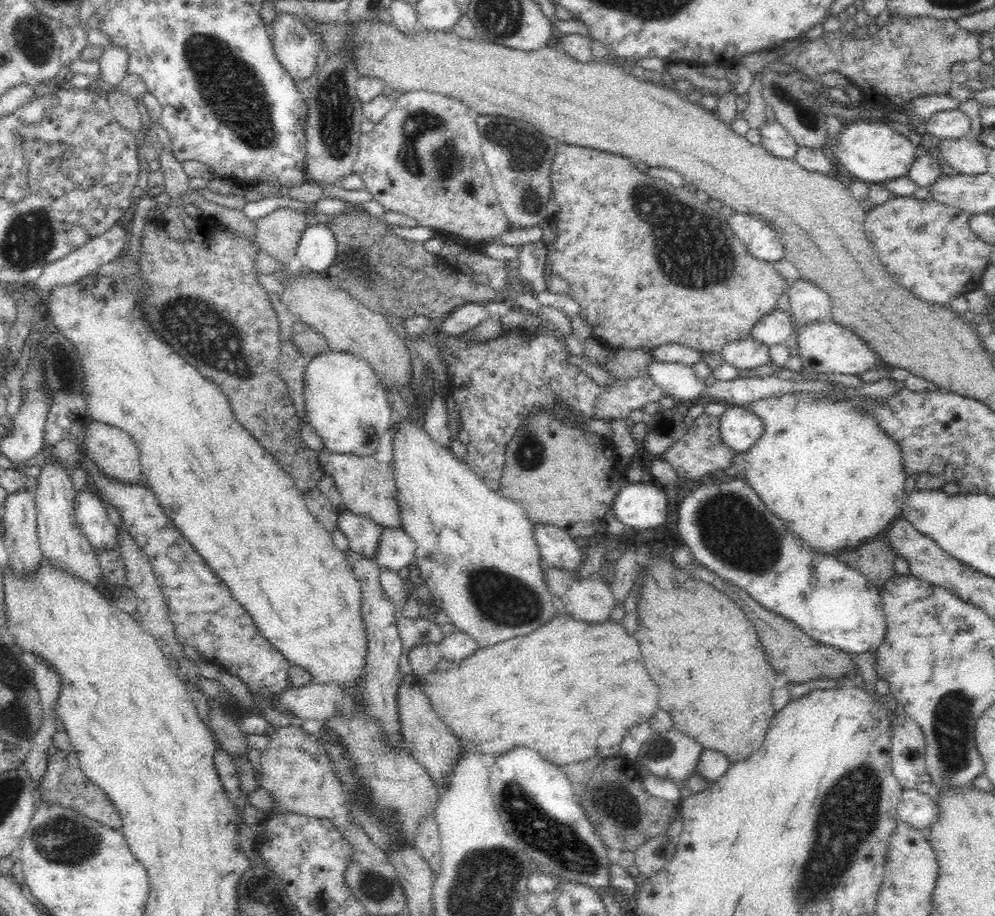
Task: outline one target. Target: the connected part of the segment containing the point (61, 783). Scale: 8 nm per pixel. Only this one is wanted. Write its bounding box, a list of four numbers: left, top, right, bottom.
[37,750,122,828]

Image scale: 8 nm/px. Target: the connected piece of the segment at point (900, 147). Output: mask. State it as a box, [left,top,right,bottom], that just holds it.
[825,119,916,184]

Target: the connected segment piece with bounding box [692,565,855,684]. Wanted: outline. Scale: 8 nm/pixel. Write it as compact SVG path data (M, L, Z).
M702 565L694 566L692 578L712 584L716 590L732 599L734 604L744 611L748 621L752 623L756 634L759 636L759 641L765 650L771 667L778 673L784 674L791 684L806 682L814 678L837 678L839 681L845 681L843 676L854 672L853 660L855 657L853 654L815 641L806 635L800 627L794 626L794 623L763 609L750 595L746 594L746 591L724 580L714 571L710 572L709 568Z

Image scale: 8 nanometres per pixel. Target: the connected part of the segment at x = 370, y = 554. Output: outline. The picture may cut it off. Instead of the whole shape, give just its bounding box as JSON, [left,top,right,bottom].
[337,509,382,558]

